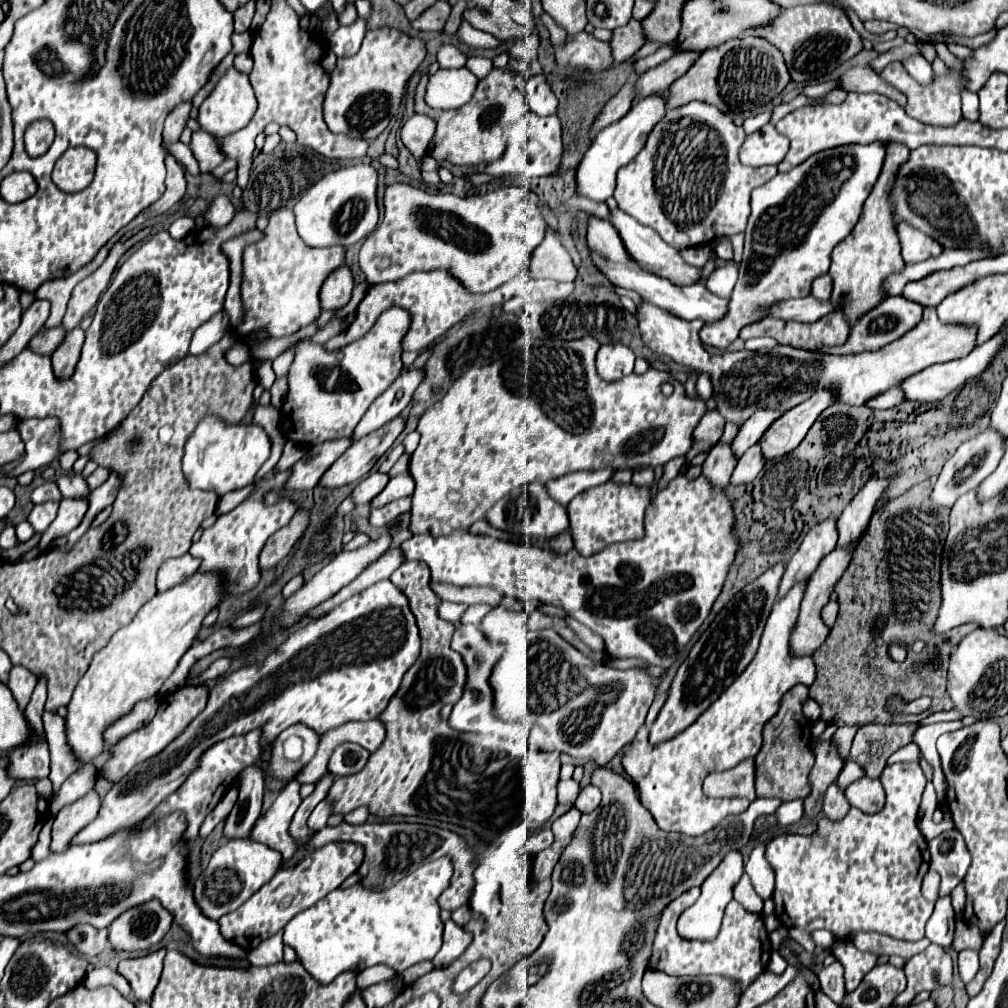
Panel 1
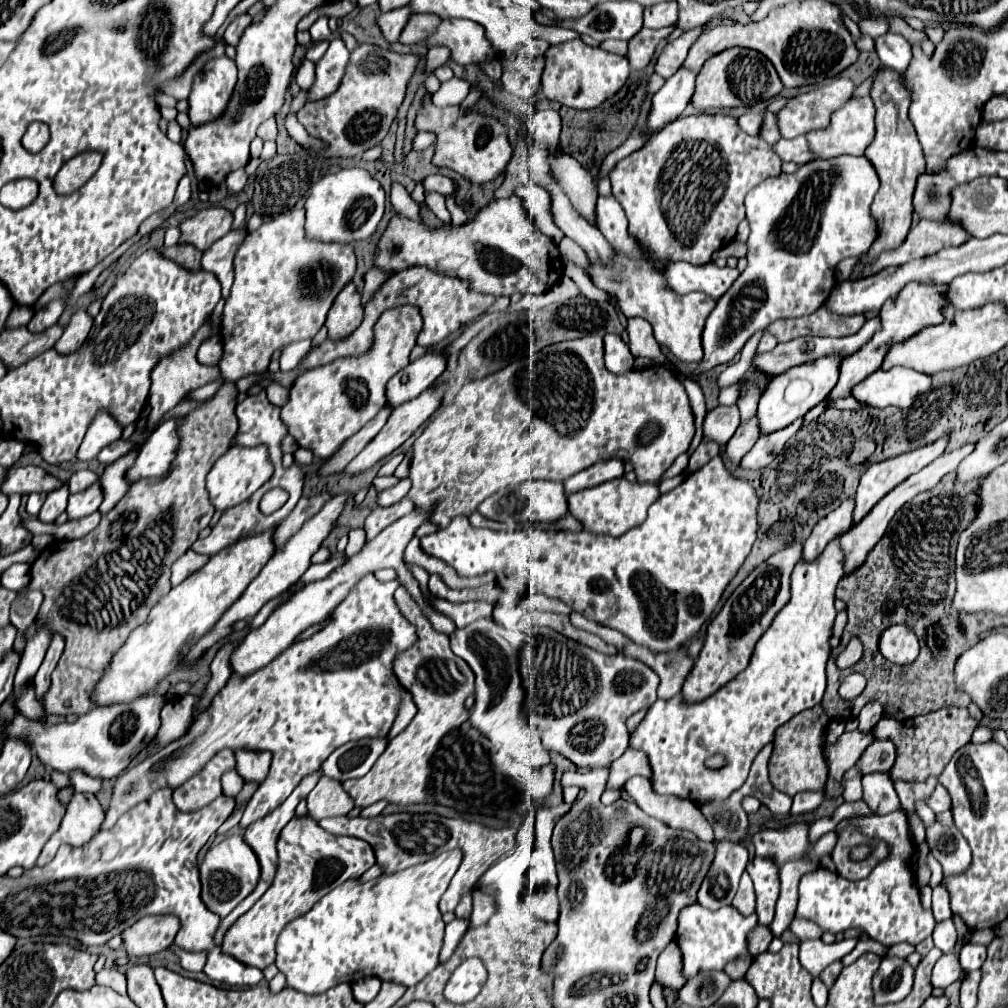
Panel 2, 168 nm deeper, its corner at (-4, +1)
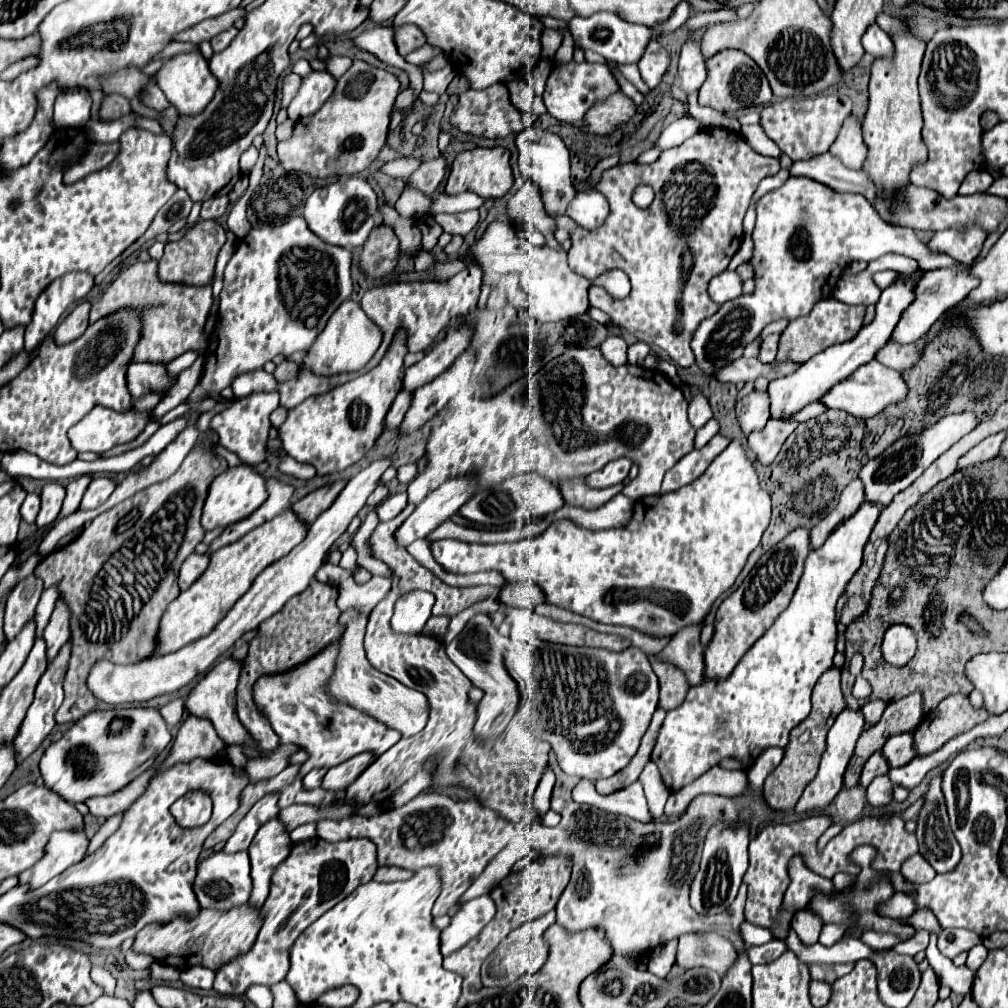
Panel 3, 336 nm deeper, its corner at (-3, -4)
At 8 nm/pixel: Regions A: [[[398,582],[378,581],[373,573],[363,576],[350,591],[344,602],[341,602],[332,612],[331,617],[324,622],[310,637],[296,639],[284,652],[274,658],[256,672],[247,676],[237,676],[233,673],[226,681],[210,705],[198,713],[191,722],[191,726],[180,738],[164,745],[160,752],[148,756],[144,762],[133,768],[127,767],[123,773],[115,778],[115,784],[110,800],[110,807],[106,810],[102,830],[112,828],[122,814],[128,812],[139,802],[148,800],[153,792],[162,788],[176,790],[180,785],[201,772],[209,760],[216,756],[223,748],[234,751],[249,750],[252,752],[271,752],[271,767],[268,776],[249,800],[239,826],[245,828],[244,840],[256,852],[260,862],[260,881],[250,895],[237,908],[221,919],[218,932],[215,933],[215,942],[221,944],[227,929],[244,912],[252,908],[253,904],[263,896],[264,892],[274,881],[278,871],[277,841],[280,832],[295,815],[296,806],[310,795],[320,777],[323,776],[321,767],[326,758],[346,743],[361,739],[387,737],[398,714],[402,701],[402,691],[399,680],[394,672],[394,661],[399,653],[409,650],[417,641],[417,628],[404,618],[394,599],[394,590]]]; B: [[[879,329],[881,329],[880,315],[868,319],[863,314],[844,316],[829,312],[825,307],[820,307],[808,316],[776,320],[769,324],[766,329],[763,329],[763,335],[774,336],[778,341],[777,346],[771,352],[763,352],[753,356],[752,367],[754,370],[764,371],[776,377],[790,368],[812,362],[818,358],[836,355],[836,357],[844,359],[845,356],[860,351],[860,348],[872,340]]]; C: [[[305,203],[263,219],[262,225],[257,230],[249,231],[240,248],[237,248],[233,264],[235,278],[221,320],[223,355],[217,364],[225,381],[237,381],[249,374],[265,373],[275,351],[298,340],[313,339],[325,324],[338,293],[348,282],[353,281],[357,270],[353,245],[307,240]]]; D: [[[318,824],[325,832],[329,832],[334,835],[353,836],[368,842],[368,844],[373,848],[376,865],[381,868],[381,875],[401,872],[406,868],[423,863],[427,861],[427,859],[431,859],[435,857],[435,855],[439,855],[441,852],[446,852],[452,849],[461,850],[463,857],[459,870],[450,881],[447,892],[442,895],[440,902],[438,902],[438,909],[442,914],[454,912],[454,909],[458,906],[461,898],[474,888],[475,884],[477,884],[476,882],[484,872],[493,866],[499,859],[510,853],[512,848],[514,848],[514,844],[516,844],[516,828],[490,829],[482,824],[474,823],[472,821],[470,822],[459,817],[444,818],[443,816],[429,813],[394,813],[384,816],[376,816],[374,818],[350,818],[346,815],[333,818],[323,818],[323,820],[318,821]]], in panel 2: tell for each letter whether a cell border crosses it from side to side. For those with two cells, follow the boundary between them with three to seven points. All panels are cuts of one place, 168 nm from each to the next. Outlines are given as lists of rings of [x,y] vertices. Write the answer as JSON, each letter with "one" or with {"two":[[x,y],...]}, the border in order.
{"A":{"two":[[320,770],[317,769],[306,775],[278,805],[253,821],[245,829]]},"B":{"two":[[866,319],[857,331],[849,335],[841,337],[807,335],[778,343]]},"C":"one","D":"one"}

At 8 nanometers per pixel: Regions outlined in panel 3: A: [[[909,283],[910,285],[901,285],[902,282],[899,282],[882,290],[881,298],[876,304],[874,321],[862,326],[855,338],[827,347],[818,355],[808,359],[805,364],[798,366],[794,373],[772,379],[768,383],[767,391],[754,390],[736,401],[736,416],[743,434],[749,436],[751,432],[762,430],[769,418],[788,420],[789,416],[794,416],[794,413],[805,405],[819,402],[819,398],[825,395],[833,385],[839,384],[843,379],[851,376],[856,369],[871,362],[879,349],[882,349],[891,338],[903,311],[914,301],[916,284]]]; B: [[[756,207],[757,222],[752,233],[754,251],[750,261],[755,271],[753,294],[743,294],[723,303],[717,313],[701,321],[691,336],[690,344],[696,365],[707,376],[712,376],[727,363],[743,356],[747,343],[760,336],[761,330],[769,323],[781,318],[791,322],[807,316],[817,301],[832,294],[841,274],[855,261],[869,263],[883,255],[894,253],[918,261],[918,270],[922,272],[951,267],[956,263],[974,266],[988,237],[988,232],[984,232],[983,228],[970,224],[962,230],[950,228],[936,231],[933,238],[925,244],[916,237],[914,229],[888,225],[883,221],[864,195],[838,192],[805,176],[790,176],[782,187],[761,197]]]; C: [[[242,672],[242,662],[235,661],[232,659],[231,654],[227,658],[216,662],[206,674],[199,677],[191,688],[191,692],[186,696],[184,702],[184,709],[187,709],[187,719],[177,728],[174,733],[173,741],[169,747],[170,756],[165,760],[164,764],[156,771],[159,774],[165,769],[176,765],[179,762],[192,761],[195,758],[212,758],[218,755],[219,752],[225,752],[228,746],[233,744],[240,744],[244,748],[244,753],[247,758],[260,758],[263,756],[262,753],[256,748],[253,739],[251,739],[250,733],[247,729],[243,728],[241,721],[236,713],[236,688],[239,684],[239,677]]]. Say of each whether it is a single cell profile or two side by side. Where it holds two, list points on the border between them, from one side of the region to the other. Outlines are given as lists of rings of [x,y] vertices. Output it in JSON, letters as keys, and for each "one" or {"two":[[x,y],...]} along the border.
{"A":{"two":[[768,390],[769,414],[771,417]]},"B":{"two":[[926,243],[932,251],[947,254],[956,262]]},"C":{"two":[[189,715],[193,714],[206,719],[228,745]]}}

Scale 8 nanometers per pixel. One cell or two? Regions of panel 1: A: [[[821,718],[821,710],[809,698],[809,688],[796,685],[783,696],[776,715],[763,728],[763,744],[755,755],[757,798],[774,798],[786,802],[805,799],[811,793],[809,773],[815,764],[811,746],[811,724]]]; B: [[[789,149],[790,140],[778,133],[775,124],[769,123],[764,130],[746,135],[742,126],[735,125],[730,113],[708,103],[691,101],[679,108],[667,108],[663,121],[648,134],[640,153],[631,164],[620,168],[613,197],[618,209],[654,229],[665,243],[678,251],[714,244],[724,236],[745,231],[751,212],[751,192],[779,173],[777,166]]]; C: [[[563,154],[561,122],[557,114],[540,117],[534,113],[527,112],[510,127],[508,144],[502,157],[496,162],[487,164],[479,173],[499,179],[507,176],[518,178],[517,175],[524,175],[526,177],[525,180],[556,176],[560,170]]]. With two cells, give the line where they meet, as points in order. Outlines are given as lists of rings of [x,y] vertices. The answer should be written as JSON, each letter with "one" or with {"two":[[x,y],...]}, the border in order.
{"A":{"two":[[808,697],[802,705],[802,713],[811,723]]},"B":{"two":[[747,135],[738,151],[739,160],[748,166],[754,167],[765,164],[776,166]]},"C":"one"}

